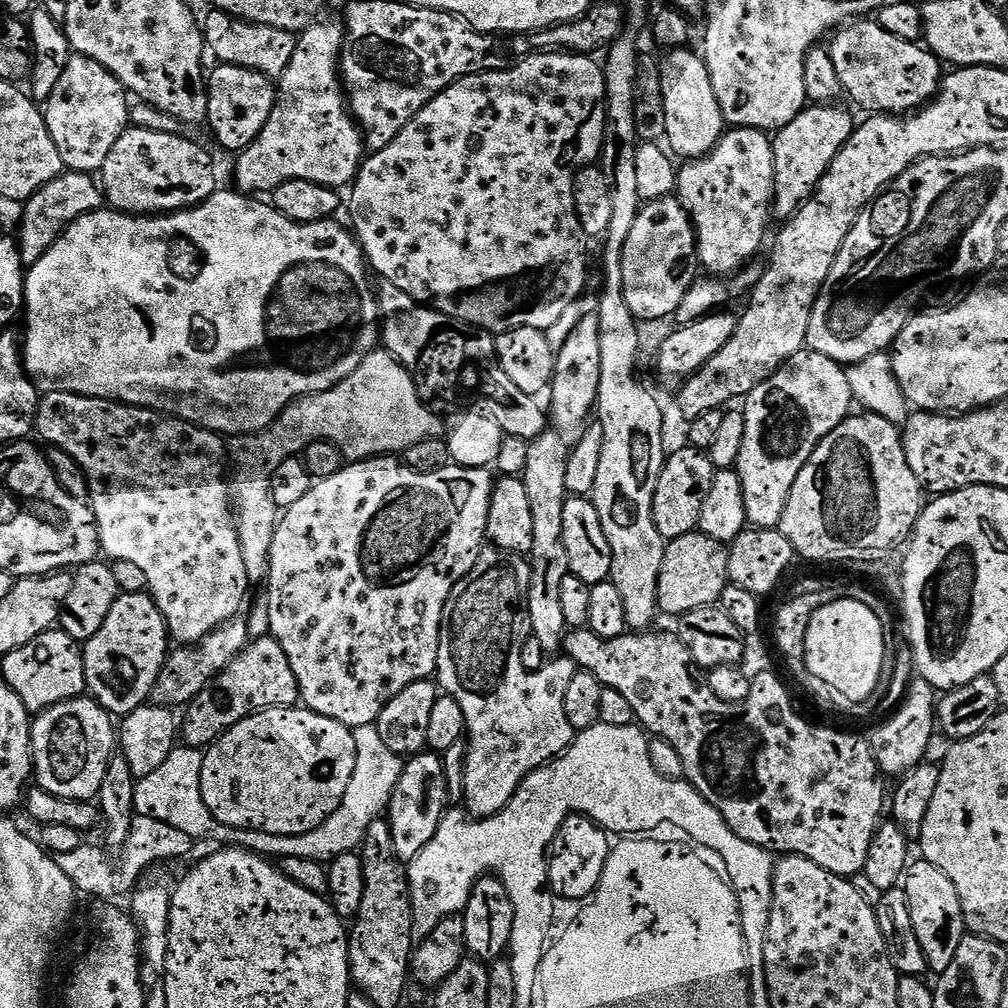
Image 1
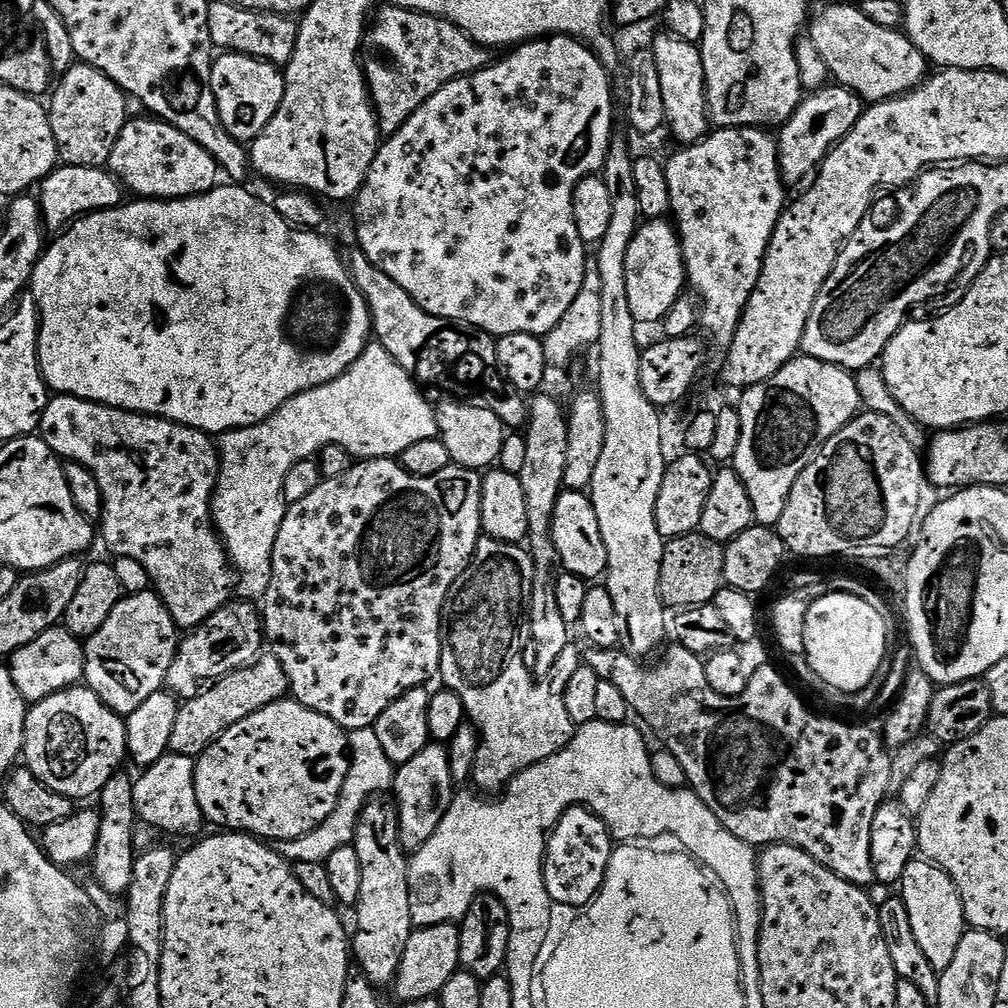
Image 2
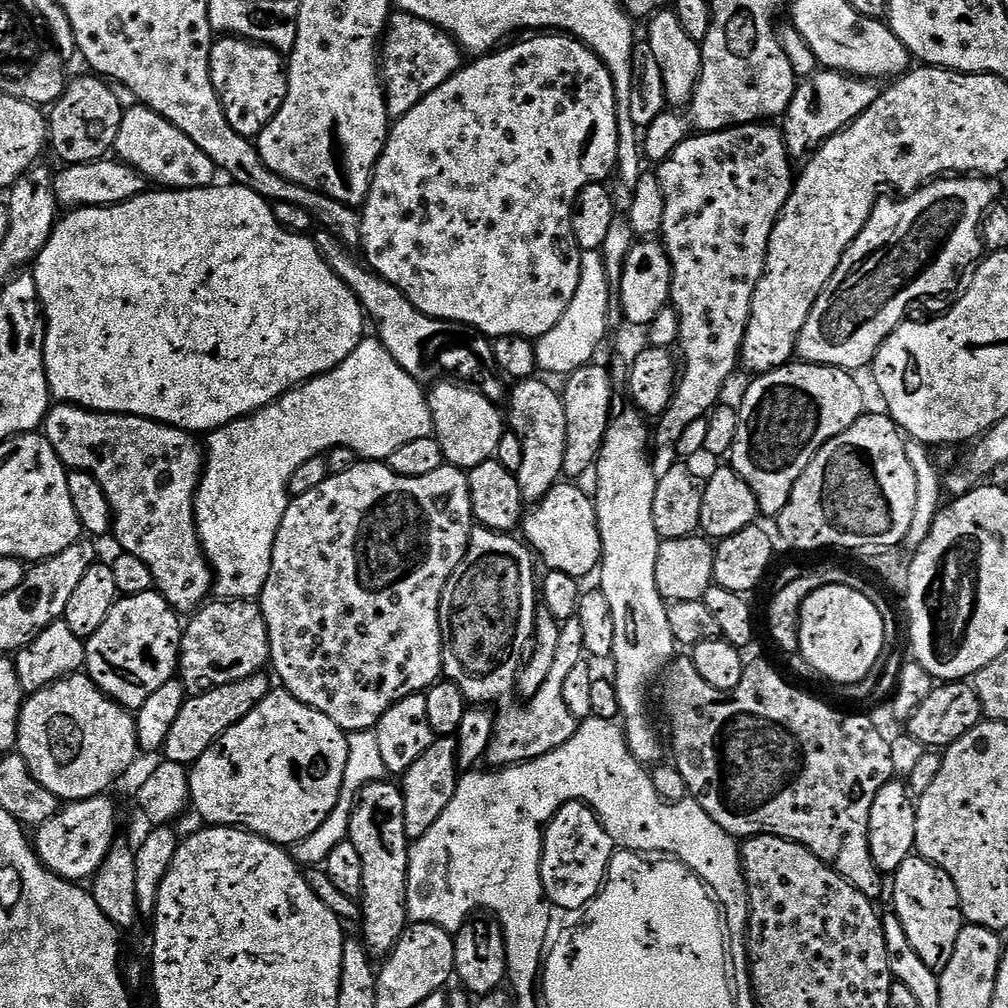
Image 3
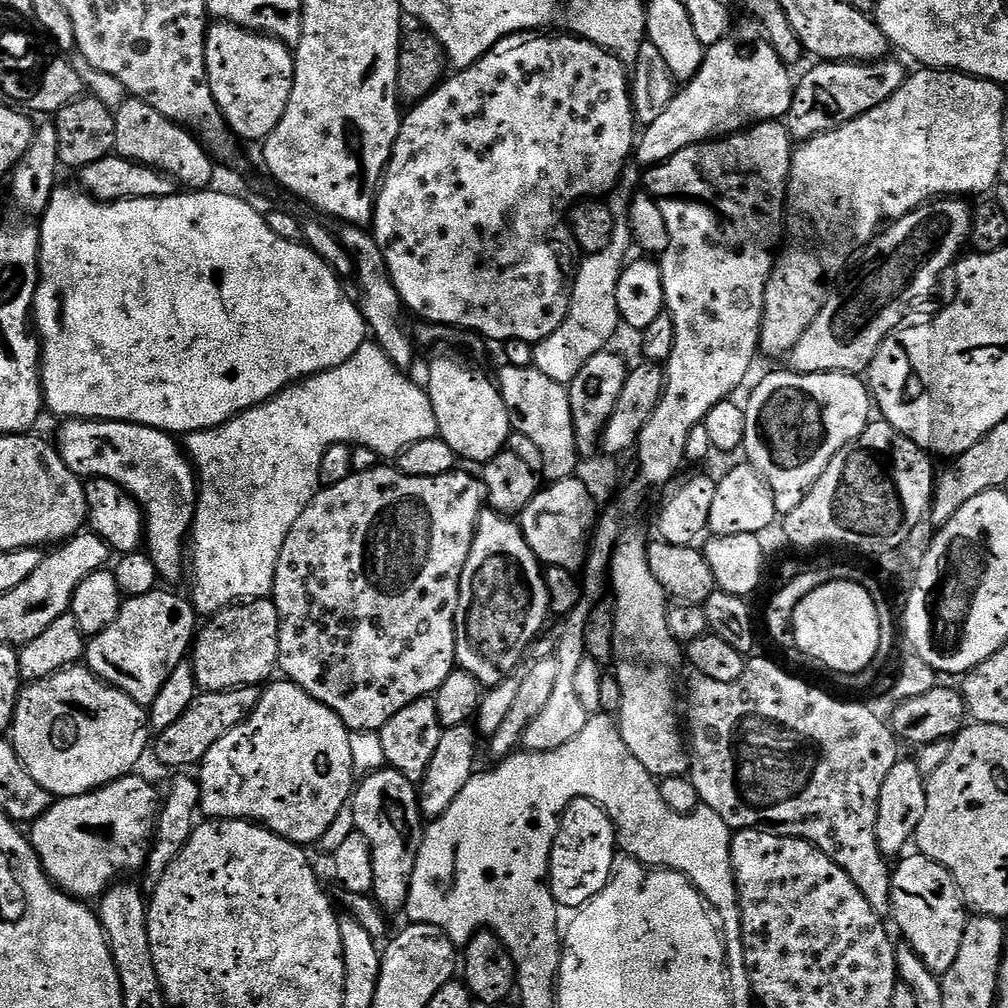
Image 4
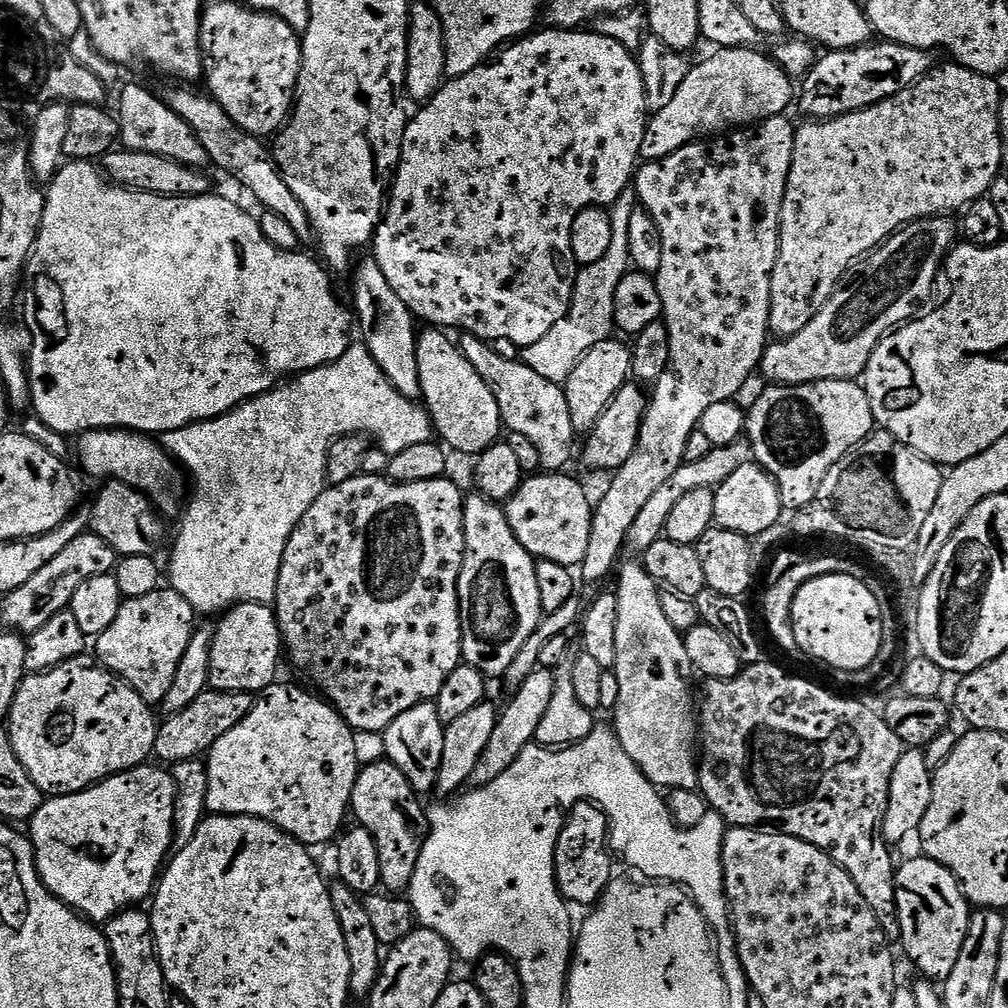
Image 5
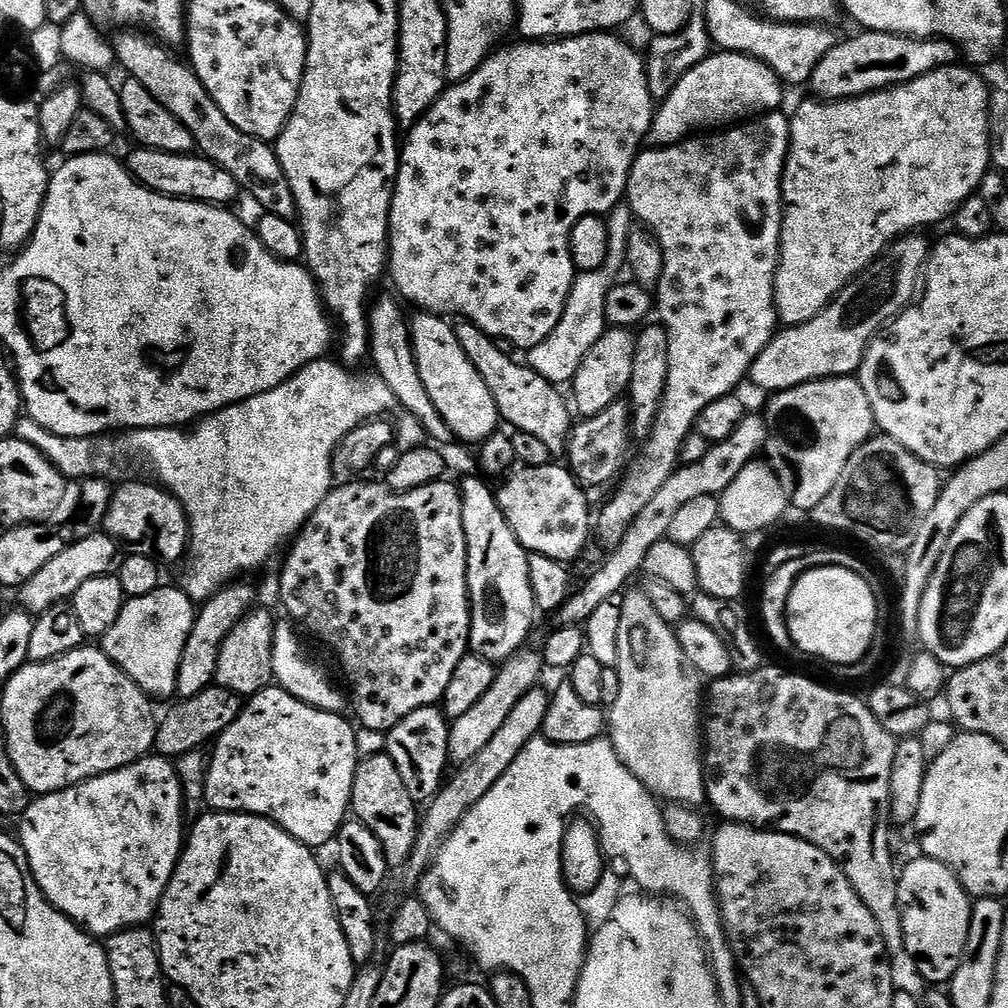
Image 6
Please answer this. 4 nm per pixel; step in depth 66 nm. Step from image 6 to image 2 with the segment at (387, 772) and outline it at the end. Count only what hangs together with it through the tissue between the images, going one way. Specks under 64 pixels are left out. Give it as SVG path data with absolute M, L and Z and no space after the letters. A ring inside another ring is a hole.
M373 798L364 805L354 847L362 862L362 894L354 906L356 932L354 928L350 936L350 952L355 967L356 964L360 967L357 969L370 983L391 985L398 974L402 954L406 954L406 942L414 931L408 881L410 856L402 846L395 799Z

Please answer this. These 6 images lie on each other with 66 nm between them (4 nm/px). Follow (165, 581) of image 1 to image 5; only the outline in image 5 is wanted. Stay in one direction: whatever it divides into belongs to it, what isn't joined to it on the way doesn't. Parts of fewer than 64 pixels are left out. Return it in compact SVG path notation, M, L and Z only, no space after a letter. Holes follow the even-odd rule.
M99 428L93 432L79 433L74 452L80 455L80 464L92 476L120 480L138 489L152 501L161 517L179 517L186 500L186 480L175 460L156 444L151 435L123 428Z

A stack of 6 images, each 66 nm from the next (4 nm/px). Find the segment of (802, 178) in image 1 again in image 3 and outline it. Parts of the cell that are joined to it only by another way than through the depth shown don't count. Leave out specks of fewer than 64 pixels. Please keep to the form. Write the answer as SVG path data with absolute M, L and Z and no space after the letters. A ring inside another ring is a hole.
M817 70L797 87L788 111L782 117L784 144L789 157L793 161L803 161L811 156L831 136L853 124L881 94L877 81L849 76L847 72Z

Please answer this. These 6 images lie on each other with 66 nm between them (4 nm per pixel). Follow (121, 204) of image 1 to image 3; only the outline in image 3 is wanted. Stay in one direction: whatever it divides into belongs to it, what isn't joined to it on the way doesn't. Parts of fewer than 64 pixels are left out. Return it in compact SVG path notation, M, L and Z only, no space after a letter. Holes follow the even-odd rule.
M139 106L125 111L122 126L118 126L118 138L114 149L115 159L129 164L144 176L145 181L154 183L164 190L182 188L210 188L217 183L218 169L178 126L166 122L162 114Z

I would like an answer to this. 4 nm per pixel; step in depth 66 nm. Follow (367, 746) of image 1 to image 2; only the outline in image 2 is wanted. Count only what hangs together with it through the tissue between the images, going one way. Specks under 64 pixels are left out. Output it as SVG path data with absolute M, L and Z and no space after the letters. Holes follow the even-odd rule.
M375 727L363 728L348 732L348 750L350 763L348 766L348 777L342 786L342 794L336 803L336 809L310 834L293 840L275 841L274 847L279 856L291 862L318 862L323 864L334 854L334 850L342 850L342 846L352 844L356 839L356 827L360 817L364 814L364 805L369 800L387 793L392 787L392 780L396 777L396 768L386 758L386 750L382 750L382 742L378 742L378 734ZM173 751L143 769L139 773L141 776L135 777L134 786L134 810L139 823L156 828L160 834L173 832L176 836L184 836L187 832L198 831L205 819L198 806L198 794L192 785L195 773L196 760Z

